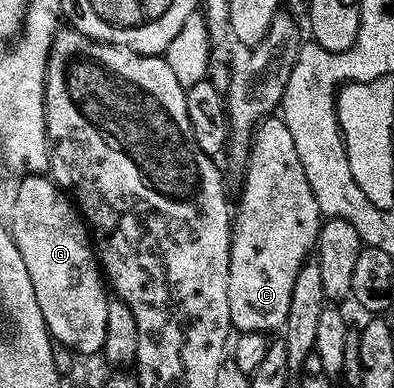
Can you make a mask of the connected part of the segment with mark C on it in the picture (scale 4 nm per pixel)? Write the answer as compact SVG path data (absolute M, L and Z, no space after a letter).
M269 117L256 129L252 139L252 155L246 168L244 196L240 199L240 212L234 215L232 256L230 257L230 317L233 328L245 335L279 332L290 317L290 301L294 301L294 285L298 273L315 252L325 216L320 214L318 197L306 177L306 169L298 157L298 145L284 124L283 118Z

